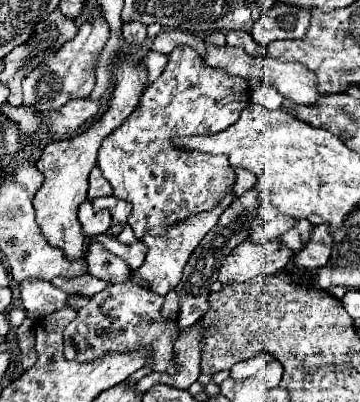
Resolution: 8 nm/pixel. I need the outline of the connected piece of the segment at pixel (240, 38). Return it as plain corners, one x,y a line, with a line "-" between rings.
228,31
226,39
228,39
228,45
242,47
250,55
264,55
264,47
258,45
254,41
254,37
250,33
246,33
246,31

